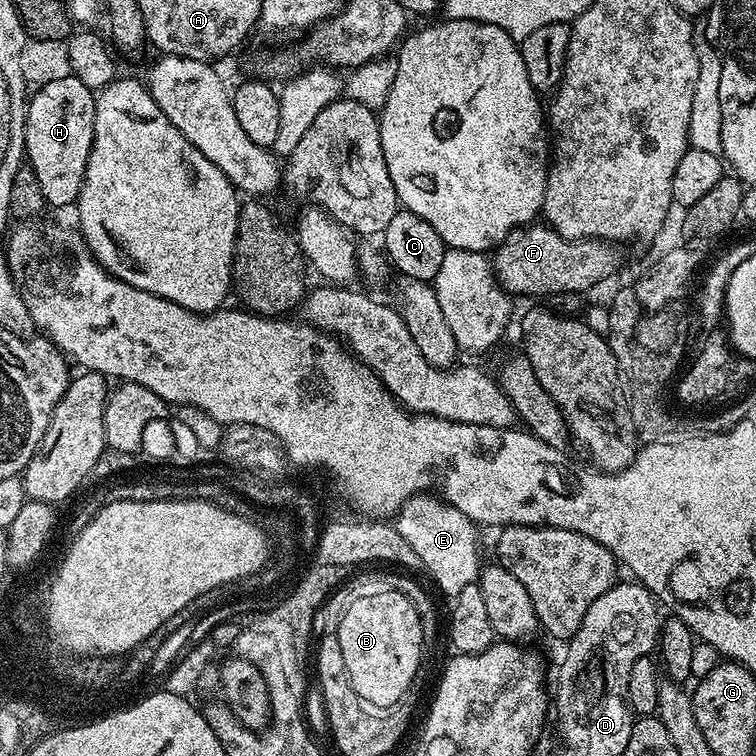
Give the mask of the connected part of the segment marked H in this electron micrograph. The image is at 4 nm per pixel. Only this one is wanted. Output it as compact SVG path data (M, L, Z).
M76 76L39 85L31 93L24 119L24 155L27 167L38 174L45 205L64 208L75 205L86 174L86 162L94 142L96 96Z

